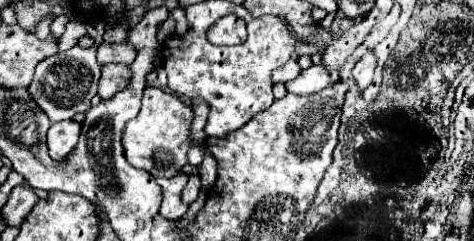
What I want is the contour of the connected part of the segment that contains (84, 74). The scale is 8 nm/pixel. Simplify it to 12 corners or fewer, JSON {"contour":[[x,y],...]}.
{"contour":[[97,46],[45,58],[29,94],[61,122],[87,112],[101,68]]}

